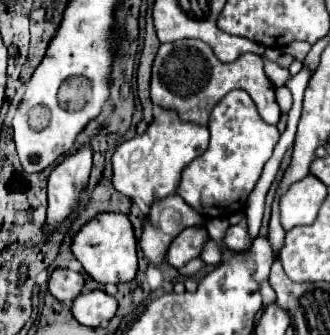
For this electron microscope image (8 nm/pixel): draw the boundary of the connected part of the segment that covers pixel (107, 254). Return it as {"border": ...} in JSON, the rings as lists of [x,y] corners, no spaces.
{"border":[[[96,214],[82,230],[74,236],[72,252],[84,266],[84,270],[100,284],[124,284],[134,280],[138,270],[138,256],[136,256],[136,236],[134,226],[126,214]]]}

